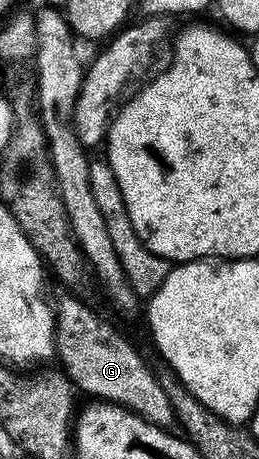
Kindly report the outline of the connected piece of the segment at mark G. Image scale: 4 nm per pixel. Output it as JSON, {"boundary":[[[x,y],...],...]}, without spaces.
{"boundary":[[[68,294],[68,297],[61,302],[60,308],[55,309],[56,313],[56,350],[55,355],[60,356],[59,367],[73,385],[81,393],[89,392],[89,397],[95,398],[100,402],[111,404],[121,404],[123,408],[138,413],[142,418],[146,418],[151,424],[156,424],[160,428],[171,429],[174,424],[174,413],[172,403],[164,388],[161,386],[157,373],[151,372],[144,365],[144,360],[140,357],[135,346],[115,328],[108,320],[103,320],[92,308],[87,308],[80,300],[75,300],[75,295]]]}

